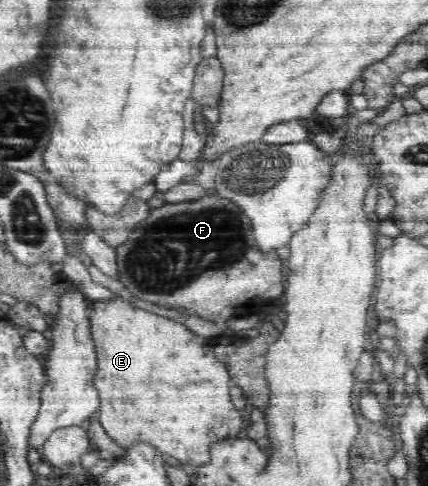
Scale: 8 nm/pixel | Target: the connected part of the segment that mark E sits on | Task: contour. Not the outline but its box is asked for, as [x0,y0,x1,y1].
[91,294,242,468]

